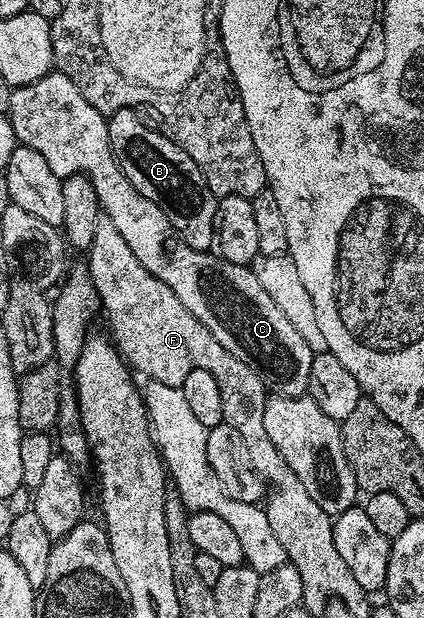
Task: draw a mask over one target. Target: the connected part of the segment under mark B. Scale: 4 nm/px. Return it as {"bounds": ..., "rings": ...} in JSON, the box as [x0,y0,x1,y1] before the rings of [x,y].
{"bounds":[107,110,218,251],"rings":[[[117,110],[109,115],[107,128],[110,148],[124,176],[140,196],[158,204],[168,216],[177,237],[193,250],[209,251],[216,242],[218,199],[208,188],[202,170],[172,140],[147,124],[135,111]]]}

